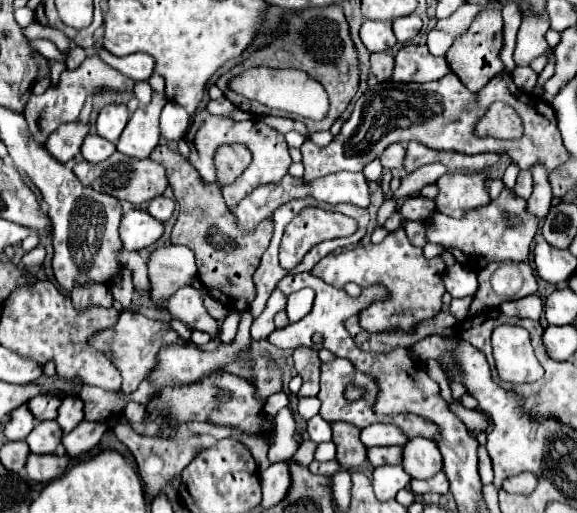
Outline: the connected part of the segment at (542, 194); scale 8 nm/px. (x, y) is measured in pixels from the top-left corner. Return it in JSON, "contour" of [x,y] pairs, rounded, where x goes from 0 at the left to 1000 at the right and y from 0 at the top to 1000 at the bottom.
{"contour":[[[934,318],[920,329],[924,337],[924,376],[920,388],[913,388],[913,407],[931,419],[934,427],[941,427],[955,404],[955,361],[951,361],[951,341],[945,326],[934,326]]]}

